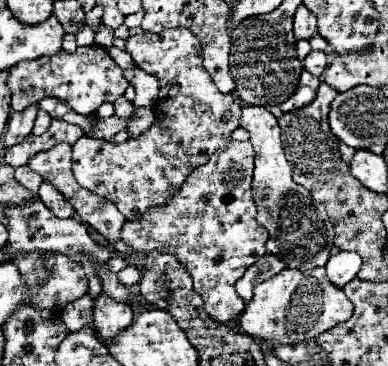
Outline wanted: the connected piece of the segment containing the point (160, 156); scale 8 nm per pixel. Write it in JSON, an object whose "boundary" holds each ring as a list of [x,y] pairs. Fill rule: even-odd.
{"boundary":[[[188,29],[128,37],[126,51],[134,63],[142,71],[158,77],[160,97],[154,105],[156,121],[140,137],[130,137],[124,143],[82,137],[74,145],[72,169],[76,181],[92,193],[110,199],[126,219],[136,219],[148,207],[166,203],[180,189],[186,175],[204,165],[216,149],[230,141],[232,131],[240,127],[244,103],[234,93],[218,91],[202,67],[202,49],[198,45],[198,39]]]}

